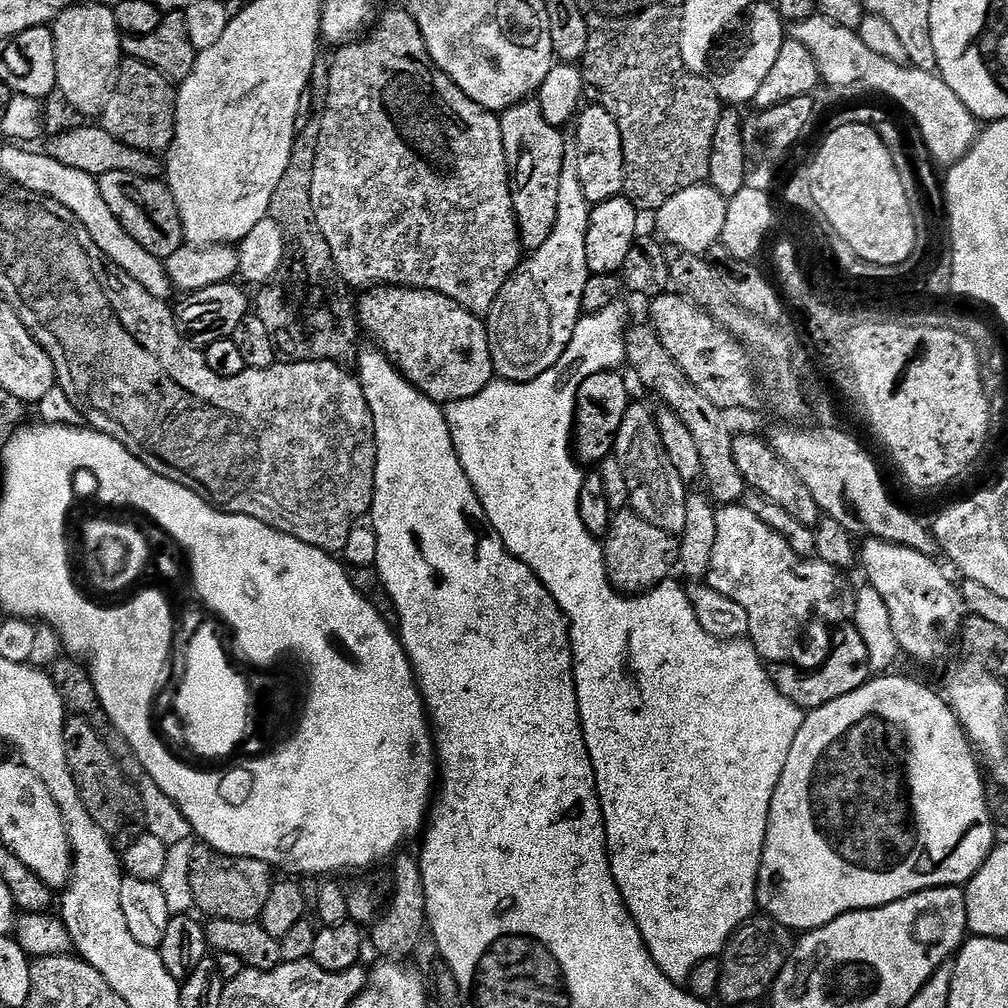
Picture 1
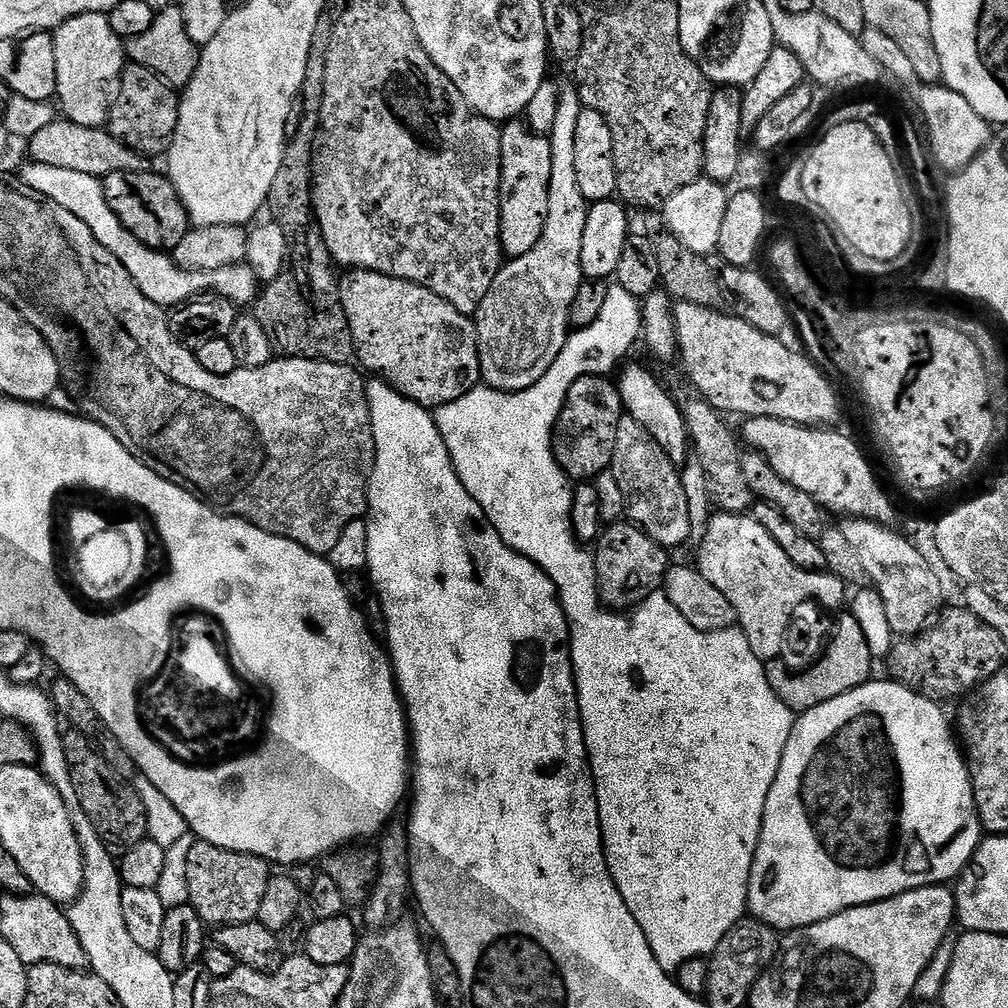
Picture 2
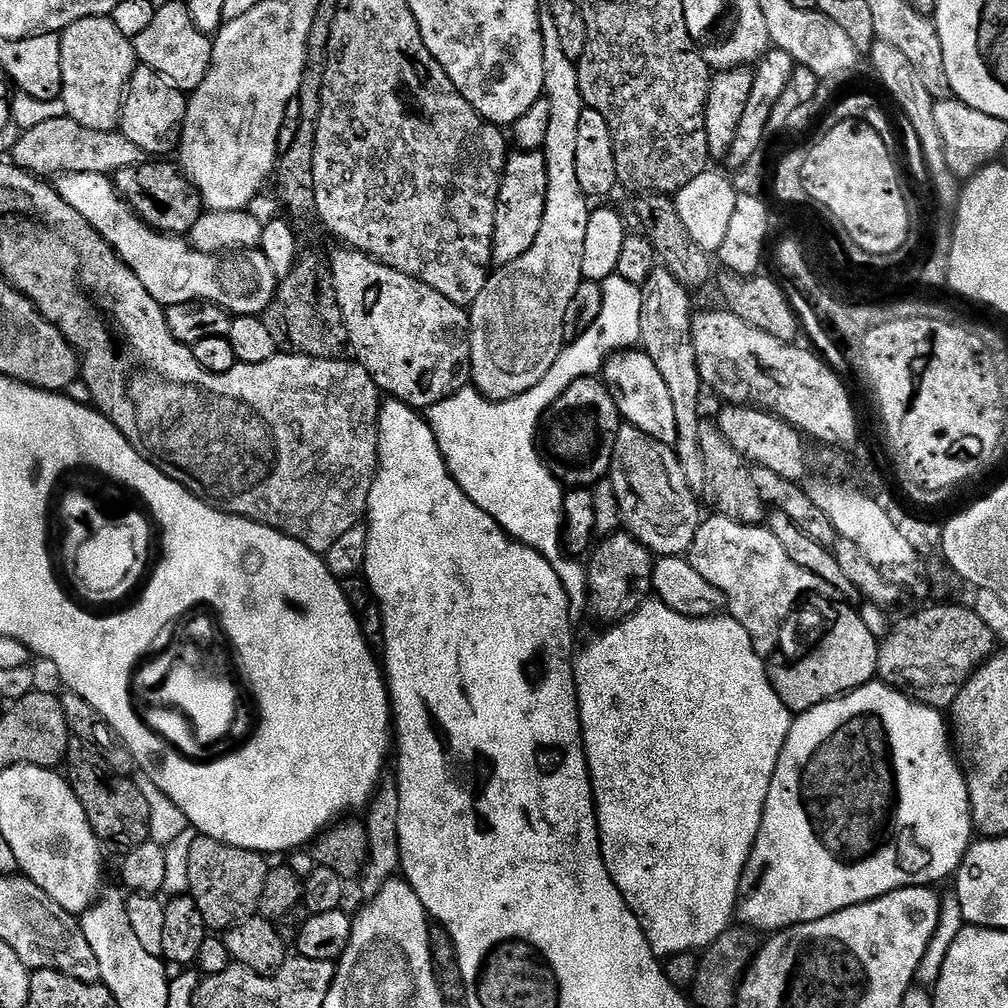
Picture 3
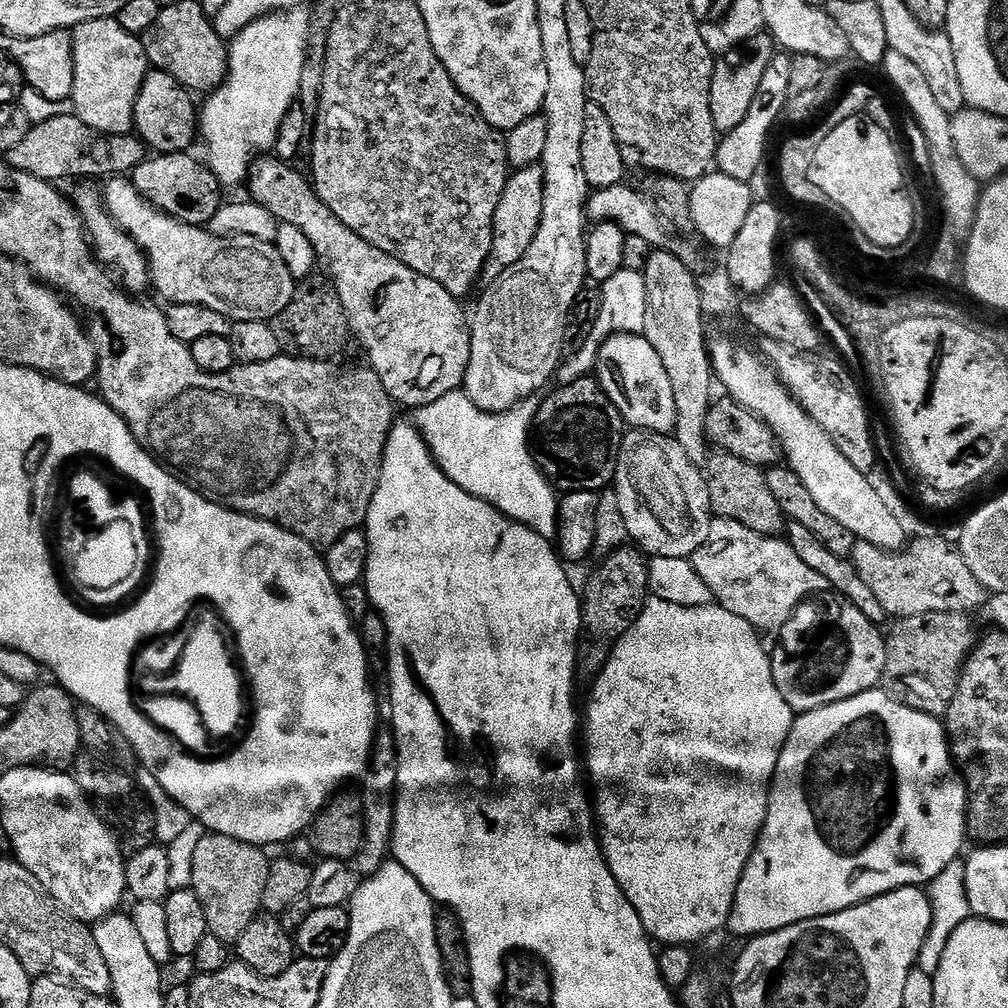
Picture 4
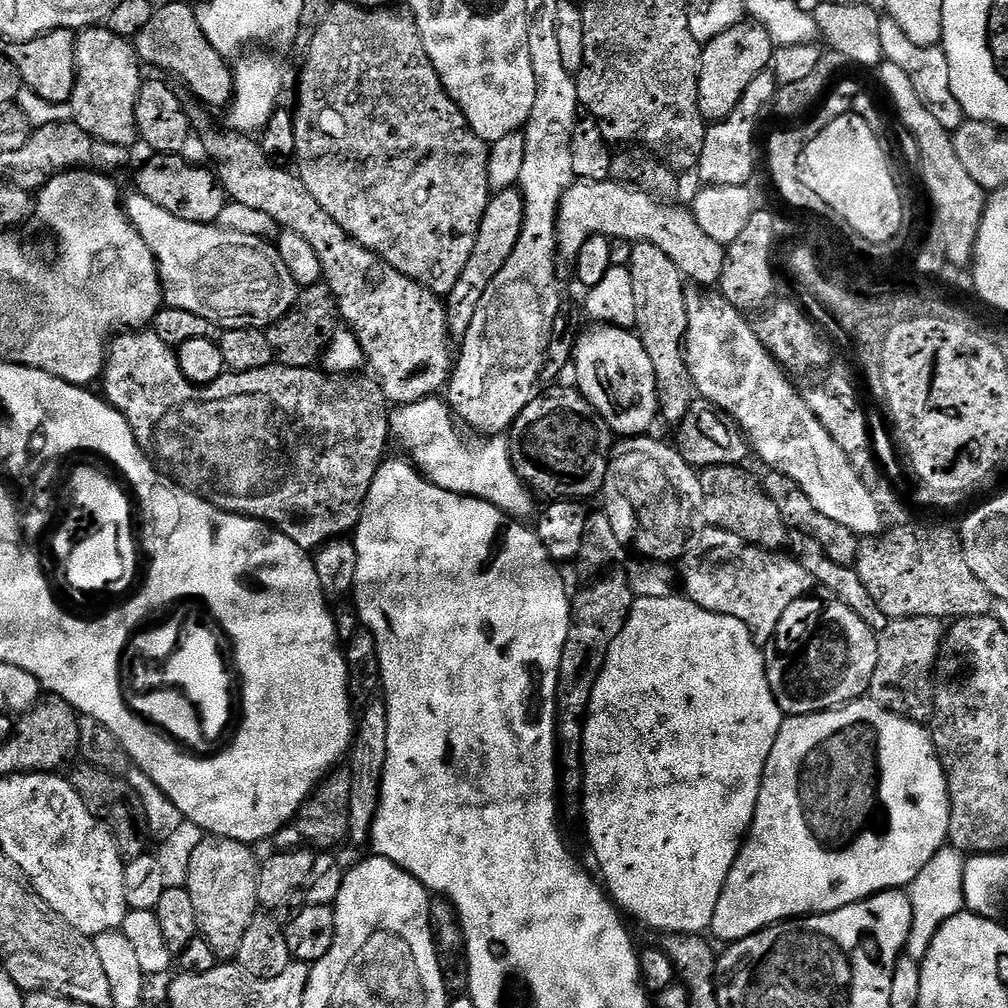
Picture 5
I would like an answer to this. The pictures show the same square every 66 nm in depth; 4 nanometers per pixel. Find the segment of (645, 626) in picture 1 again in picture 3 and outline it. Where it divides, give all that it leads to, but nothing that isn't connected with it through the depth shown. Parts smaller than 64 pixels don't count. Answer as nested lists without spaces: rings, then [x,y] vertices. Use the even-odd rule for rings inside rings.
[[[615,275],[606,278],[602,282],[602,312],[588,330],[573,339],[558,354],[558,362],[550,366],[546,378],[538,382],[526,394],[518,394],[509,400],[491,400],[486,398],[474,386],[458,390],[450,398],[438,402],[432,408],[427,409],[426,419],[432,427],[434,438],[438,442],[438,450],[458,486],[474,503],[512,539],[536,548],[554,566],[562,586],[566,590],[569,601],[579,606],[585,603],[588,594],[588,573],[585,565],[579,559],[569,558],[566,555],[564,543],[564,494],[565,485],[556,479],[556,475],[548,468],[547,463],[538,447],[538,433],[542,428],[545,412],[552,407],[554,402],[574,382],[578,382],[584,376],[596,376],[603,373],[604,364],[616,352],[632,350],[640,344],[640,331],[642,330],[642,288],[634,282],[628,282],[626,278]],[[649,598],[635,614],[613,623],[609,628],[612,629],[594,637],[581,652],[579,649],[574,660],[576,700],[580,703],[580,725],[584,731],[588,769],[592,775],[596,821],[600,827],[600,849],[606,870],[610,870],[614,886],[618,886],[628,909],[638,918],[658,958],[667,958],[679,952],[707,950],[729,928],[737,915],[744,867],[762,826],[766,794],[770,790],[782,746],[786,746],[794,716],[772,689],[765,657],[759,656],[754,650],[750,634],[746,634],[744,627],[727,614],[696,620],[670,610],[670,606],[663,604],[659,598]]]

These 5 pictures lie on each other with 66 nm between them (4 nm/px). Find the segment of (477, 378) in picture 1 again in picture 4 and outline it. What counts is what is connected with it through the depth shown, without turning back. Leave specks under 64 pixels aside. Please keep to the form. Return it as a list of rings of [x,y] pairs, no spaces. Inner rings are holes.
[[[272,154],[257,156],[248,172],[247,188],[252,195],[249,196],[251,203],[270,210],[270,214],[274,214],[274,218],[281,224],[298,226],[298,230],[310,238],[317,261],[323,267],[324,264],[328,267],[327,275],[346,310],[348,326],[355,343],[357,340],[364,347],[369,360],[367,363],[378,374],[378,378],[382,378],[382,386],[386,386],[392,401],[415,410],[430,406],[430,402],[438,402],[438,398],[457,391],[463,385],[470,362],[472,330],[469,317],[466,312],[464,316],[464,308],[460,305],[463,303],[452,296],[446,286],[434,282],[434,278],[426,278],[426,274],[410,270],[410,266],[398,262],[398,258],[378,250],[378,246],[370,246],[366,238],[354,234],[354,230],[343,224],[338,214],[334,214],[334,210],[322,202],[305,173],[303,176],[291,163],[278,160]]]

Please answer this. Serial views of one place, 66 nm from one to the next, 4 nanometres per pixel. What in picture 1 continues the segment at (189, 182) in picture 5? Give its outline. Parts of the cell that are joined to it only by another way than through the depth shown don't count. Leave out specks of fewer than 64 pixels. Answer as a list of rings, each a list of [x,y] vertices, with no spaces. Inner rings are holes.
[[[102,174],[98,177],[102,202],[110,208],[110,214],[118,220],[121,226],[142,246],[142,250],[148,250],[154,258],[167,262],[170,254],[185,247],[186,241],[182,222],[178,214],[178,208],[172,197],[172,191],[168,189],[163,179],[142,178],[134,174]]]

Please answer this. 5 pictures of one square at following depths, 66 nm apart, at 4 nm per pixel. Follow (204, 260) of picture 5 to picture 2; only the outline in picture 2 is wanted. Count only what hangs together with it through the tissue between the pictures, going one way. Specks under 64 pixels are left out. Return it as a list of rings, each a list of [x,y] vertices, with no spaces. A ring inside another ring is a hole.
[[[31,162],[25,164],[24,169],[19,169],[18,175],[26,182],[26,186],[58,202],[58,206],[70,210],[74,218],[82,218],[82,222],[90,226],[96,241],[122,262],[122,266],[129,271],[130,277],[133,278],[139,290],[142,290],[142,294],[150,298],[150,301],[160,304],[164,309],[183,305],[206,292],[214,292],[217,296],[222,296],[237,306],[248,303],[251,305],[259,297],[262,281],[247,262],[231,264],[209,272],[189,272],[188,269],[181,268],[167,251],[143,244],[129,228],[125,228],[123,222],[108,205],[101,177],[77,174],[75,170],[62,170],[59,166],[42,166]]]

